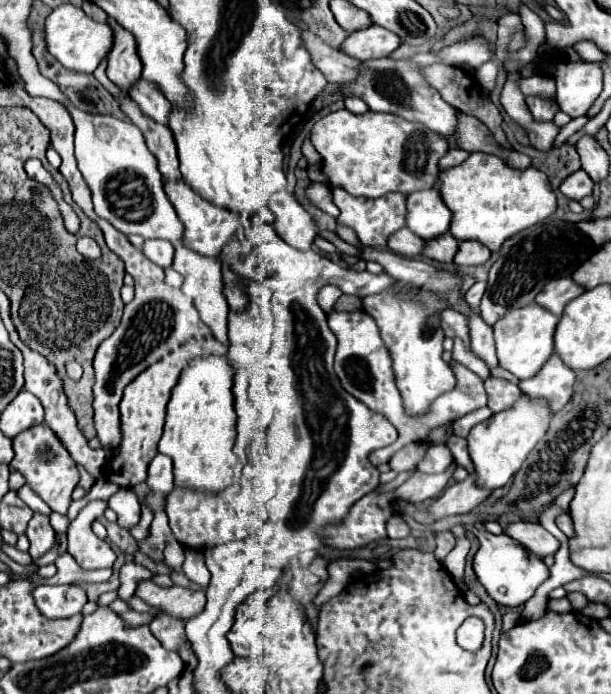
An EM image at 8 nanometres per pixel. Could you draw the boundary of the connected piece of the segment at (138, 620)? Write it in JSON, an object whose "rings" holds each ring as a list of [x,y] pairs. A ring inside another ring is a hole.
{"rings":[[[129,610],[121,614],[122,619],[125,621],[127,627],[137,627],[143,624],[150,624],[153,616],[149,613],[138,613],[134,610]]]}

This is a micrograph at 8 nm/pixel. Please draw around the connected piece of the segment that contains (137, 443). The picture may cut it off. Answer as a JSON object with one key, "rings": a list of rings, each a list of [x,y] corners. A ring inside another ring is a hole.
{"rings":[[[213,337],[193,339],[193,343],[181,345],[179,349],[171,351],[167,357],[163,357],[157,363],[153,363],[151,367],[147,367],[125,387],[123,399],[119,403],[121,441],[115,447],[115,455],[111,457],[109,465],[105,469],[107,481],[117,483],[121,487],[133,487],[137,483],[147,481],[147,467],[149,467],[149,461],[157,455],[157,443],[161,439],[163,425],[165,425],[165,407],[167,407],[169,395],[171,395],[171,389],[175,387],[175,383],[179,379],[179,373],[183,371],[183,367],[187,365],[189,359],[207,355],[207,353],[219,353],[219,347],[221,347],[219,341],[215,341]]]}

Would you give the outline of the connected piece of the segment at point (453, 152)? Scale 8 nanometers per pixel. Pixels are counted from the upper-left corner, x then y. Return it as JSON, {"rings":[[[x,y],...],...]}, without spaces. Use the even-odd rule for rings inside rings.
{"rings":[[[449,149],[447,155],[441,157],[441,161],[439,161],[439,169],[445,171],[445,169],[451,169],[455,165],[461,165],[467,157],[469,157],[469,153],[465,153],[463,149]]]}

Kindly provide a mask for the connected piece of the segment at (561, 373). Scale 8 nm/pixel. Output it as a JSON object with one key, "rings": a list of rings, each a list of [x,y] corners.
{"rings":[[[551,355],[535,377],[519,381],[519,389],[529,399],[543,399],[549,405],[549,411],[557,413],[571,399],[573,383],[575,373],[559,359],[559,355]]]}

